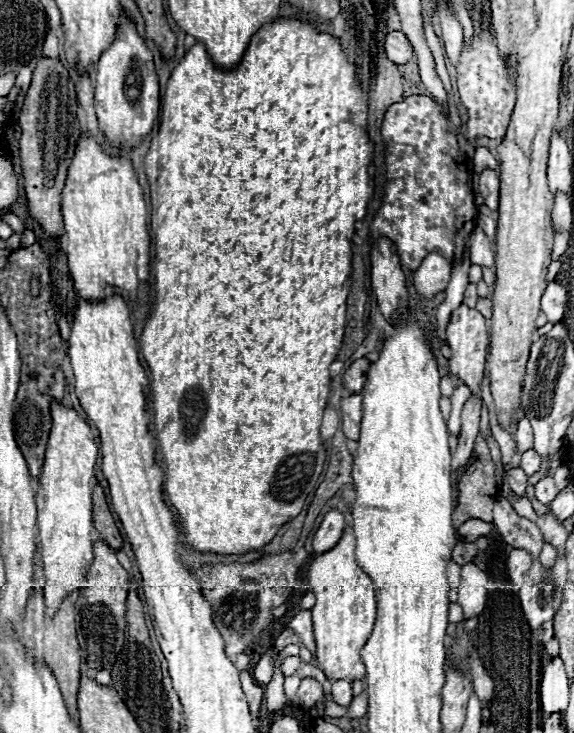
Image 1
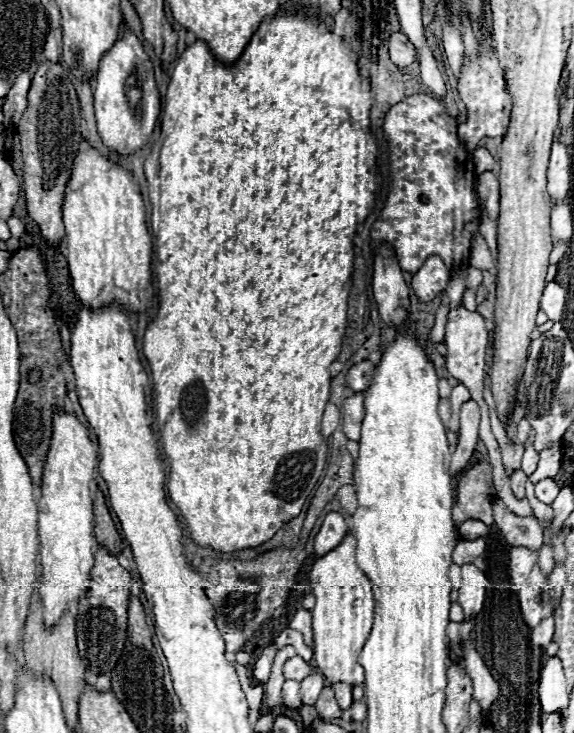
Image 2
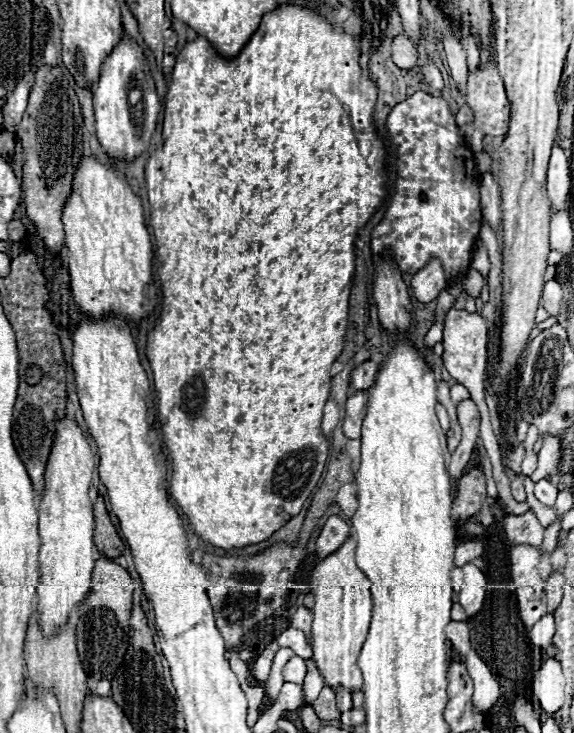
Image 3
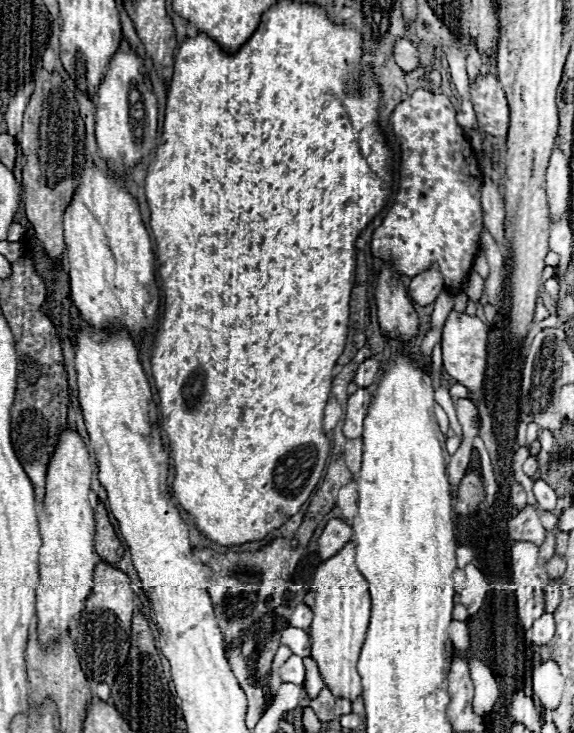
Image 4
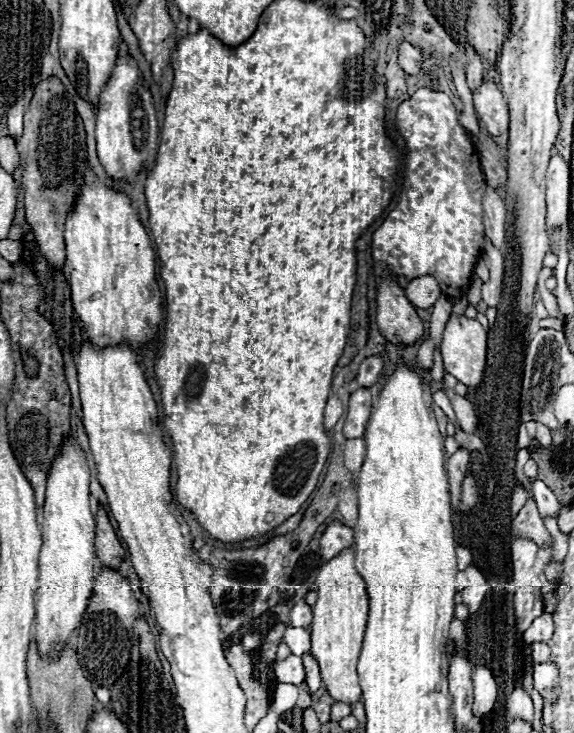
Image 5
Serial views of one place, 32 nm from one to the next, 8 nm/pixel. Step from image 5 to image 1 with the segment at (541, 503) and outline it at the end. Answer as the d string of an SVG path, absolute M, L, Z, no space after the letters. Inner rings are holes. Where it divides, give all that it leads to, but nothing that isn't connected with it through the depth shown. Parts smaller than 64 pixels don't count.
M546 474L544 478L540 478L538 484L534 486L534 490L536 490L536 498L538 498L542 504L552 502L554 496L556 496L556 488L554 488L554 478L552 478L552 474Z

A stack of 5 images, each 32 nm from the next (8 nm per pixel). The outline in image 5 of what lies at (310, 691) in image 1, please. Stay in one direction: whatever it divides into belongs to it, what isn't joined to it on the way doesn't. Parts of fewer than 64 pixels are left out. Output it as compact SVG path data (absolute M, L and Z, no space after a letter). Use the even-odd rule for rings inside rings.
M304 654L302 660L304 660L304 666L306 666L306 684L310 688L310 694L314 696L322 688L322 678L320 678L318 662L310 654Z

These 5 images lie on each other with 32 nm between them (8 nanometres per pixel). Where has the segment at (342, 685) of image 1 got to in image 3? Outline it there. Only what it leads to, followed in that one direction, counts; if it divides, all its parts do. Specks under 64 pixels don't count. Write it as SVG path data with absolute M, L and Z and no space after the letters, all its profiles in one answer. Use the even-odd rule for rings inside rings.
M338 688L336 690L336 704L338 704L338 710L340 712L346 712L352 708L352 694L346 690L346 688Z

